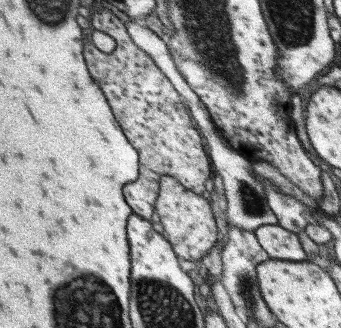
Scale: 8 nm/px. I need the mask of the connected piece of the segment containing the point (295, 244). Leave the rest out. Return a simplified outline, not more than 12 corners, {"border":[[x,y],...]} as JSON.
{"border":[[281,225],[255,234],[271,259],[307,261],[296,232]]}

